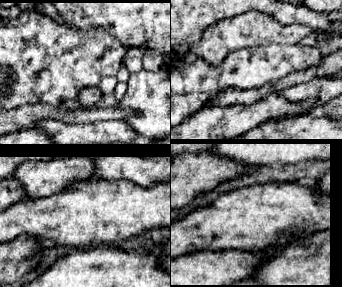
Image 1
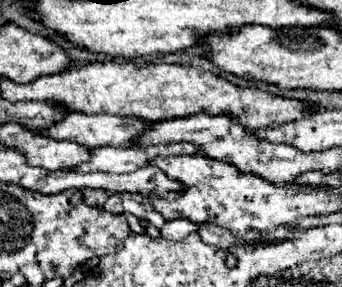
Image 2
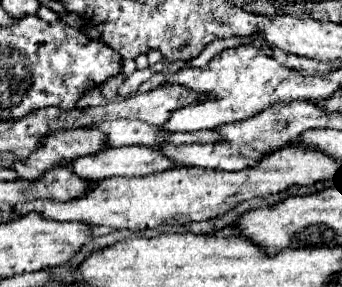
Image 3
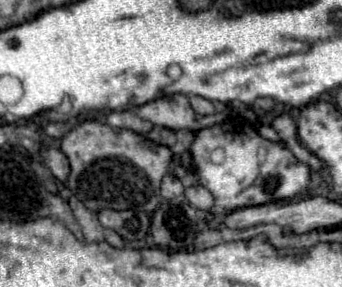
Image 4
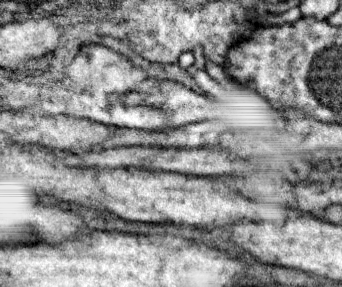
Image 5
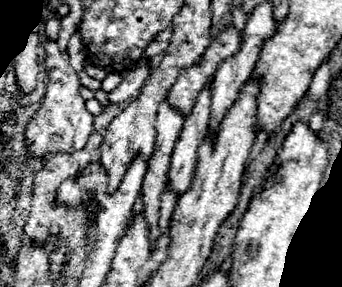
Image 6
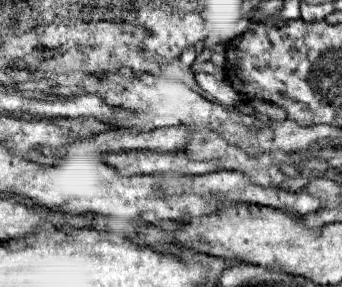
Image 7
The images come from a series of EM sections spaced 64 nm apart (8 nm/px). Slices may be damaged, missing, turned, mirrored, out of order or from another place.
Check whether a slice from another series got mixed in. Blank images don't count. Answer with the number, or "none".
4

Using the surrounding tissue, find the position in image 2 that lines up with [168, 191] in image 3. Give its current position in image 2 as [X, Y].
[163, 96]

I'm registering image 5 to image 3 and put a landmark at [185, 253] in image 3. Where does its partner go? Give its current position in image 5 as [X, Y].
[156, 253]

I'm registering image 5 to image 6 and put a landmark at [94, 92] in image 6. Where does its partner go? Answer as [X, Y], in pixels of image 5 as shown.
[201, 57]

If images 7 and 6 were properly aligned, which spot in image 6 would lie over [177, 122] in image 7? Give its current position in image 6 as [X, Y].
[151, 131]

